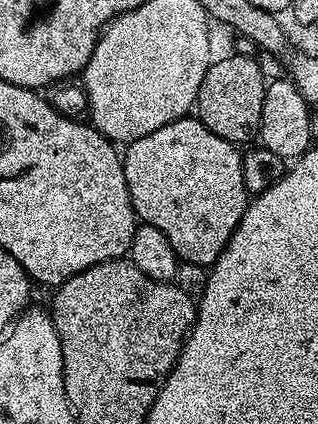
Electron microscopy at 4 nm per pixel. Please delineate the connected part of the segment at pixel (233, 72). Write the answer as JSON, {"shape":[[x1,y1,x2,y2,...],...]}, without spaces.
{"shape":[[233,55,211,64,204,75,196,104,196,116,204,123,204,127,208,127,208,131,220,135,220,139,243,143,253,142,258,136,268,77,262,74,256,62,254,57]]}

